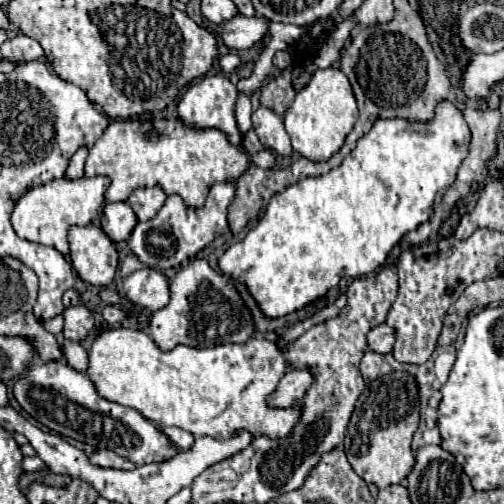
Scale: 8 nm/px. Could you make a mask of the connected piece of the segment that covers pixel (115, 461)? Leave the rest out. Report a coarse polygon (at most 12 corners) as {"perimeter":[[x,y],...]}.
{"perimeter":[[111,450],[93,452],[89,460],[101,468],[131,470],[135,464]]}

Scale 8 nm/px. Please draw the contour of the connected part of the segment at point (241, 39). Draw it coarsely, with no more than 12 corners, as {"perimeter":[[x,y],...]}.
{"perimeter":[[235,18],[221,24],[229,50],[247,50],[263,40],[265,18]]}

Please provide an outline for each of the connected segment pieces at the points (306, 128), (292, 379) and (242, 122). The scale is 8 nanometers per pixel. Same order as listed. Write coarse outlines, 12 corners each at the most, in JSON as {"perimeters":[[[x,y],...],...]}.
{"perimeters":[[[315,70],[285,110],[293,150],[327,162],[357,102],[341,70]],[[289,368],[267,398],[269,408],[291,408],[313,376]],[[239,94],[235,118],[245,134],[251,128],[251,100]]]}

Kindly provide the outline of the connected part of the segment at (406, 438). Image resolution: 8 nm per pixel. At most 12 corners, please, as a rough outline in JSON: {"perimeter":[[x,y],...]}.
{"perimeter":[[391,372],[359,396],[351,468],[377,488],[413,466],[415,378]]}

